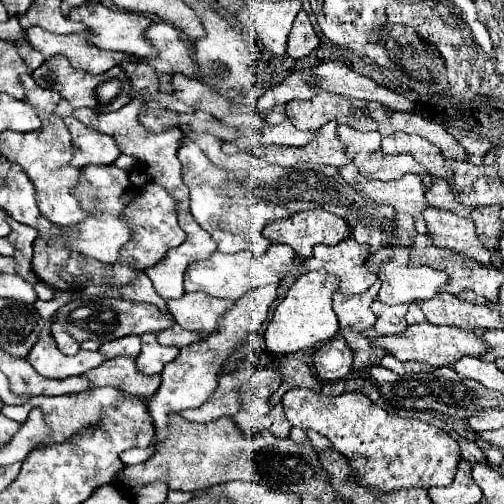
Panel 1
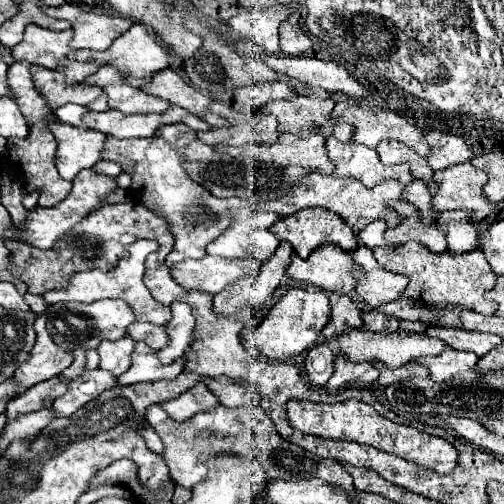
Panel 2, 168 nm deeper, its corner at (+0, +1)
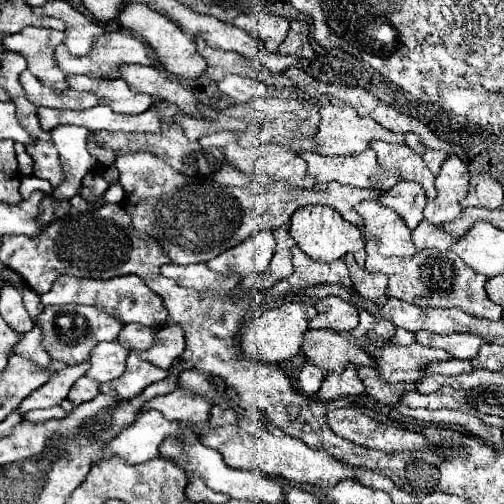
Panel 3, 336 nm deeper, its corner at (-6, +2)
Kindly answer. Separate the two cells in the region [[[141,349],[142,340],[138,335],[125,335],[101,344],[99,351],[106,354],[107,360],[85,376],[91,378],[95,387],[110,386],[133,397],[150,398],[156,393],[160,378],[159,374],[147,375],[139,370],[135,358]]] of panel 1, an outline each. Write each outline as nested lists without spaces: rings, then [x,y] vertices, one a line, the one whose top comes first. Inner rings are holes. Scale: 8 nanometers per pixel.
[[[125,335],[119,339],[114,339],[101,344],[99,351],[106,354],[107,360],[118,356],[127,356],[136,358],[142,349],[141,336]]]
[[[118,356],[104,361],[104,364],[90,370],[86,377],[91,378],[95,387],[110,386],[121,389],[133,397],[152,397],[156,393],[159,374],[142,373],[134,357]]]

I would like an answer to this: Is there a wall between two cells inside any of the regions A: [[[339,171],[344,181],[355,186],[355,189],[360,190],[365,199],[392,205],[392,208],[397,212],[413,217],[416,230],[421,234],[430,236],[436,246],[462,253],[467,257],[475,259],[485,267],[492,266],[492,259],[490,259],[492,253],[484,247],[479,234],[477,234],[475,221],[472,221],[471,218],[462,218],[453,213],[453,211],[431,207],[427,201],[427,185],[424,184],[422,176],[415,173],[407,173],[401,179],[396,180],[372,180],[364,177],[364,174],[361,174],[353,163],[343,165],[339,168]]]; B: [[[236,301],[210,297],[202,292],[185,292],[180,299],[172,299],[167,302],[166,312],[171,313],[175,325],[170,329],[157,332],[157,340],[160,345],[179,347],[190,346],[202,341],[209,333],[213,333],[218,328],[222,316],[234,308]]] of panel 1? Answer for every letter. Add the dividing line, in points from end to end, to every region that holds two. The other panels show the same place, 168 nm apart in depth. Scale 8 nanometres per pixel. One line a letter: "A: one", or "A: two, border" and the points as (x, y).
A: two, border (430, 206), (422, 214), (427, 224), (427, 234)
B: two, border (175, 323), (177, 322), (184, 328), (198, 329), (205, 335)

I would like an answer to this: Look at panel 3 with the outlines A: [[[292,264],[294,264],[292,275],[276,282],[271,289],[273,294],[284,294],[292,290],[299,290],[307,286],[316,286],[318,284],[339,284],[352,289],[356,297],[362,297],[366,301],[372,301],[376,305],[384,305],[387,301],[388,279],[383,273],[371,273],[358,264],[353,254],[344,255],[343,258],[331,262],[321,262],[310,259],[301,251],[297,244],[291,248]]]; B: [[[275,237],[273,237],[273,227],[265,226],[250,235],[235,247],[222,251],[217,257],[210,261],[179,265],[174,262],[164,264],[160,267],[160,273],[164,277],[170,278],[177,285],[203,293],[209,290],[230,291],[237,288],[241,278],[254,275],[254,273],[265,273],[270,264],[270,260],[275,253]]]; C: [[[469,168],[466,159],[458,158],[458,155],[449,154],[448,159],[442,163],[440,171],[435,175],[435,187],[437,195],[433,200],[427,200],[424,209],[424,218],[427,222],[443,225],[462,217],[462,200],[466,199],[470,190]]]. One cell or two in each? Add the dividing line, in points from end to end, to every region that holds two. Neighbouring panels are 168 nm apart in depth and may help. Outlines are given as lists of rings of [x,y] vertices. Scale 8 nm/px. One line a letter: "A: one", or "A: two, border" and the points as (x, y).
A: two, border (343, 257), (347, 264), (352, 288)
B: two, border (207, 262), (206, 264), (210, 269), (220, 273), (235, 273), (240, 278)
C: one

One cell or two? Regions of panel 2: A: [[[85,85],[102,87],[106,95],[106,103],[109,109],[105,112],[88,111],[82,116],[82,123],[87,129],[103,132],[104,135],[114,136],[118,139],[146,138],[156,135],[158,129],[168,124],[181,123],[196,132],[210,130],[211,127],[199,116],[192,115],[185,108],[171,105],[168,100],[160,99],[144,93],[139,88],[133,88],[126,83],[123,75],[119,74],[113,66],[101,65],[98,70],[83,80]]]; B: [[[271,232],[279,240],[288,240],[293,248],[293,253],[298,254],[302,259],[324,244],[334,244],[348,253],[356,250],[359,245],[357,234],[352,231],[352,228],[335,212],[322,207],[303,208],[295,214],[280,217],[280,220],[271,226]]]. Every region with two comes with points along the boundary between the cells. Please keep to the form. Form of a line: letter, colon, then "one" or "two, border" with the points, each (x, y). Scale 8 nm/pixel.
A: two, border (171, 105), (163, 111), (147, 113), (127, 114), (117, 109), (109, 109)
B: one

